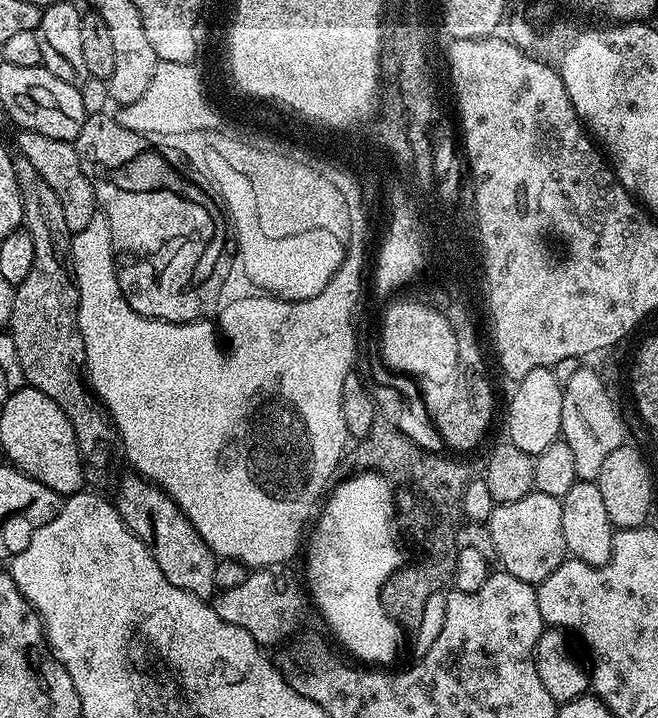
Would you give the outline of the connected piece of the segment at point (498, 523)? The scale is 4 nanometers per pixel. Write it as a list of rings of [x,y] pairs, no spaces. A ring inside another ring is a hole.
[[[534,490],[526,498],[518,498],[518,502],[497,504],[486,527],[496,547],[499,567],[522,582],[539,586],[566,559],[562,538],[562,506],[555,496]]]

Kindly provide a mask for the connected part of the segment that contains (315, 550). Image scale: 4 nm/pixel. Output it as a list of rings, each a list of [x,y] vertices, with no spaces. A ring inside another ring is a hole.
[[[355,474],[348,476],[349,480],[344,480],[340,485],[337,483],[331,489],[330,495],[323,501],[322,511],[319,513],[318,519],[315,521],[316,529],[312,532],[312,541],[307,541],[306,552],[308,548],[308,584],[306,580],[306,588],[310,593],[310,600],[320,607],[320,612],[324,615],[326,623],[332,627],[332,632],[357,656],[360,660],[369,660],[372,666],[388,666],[392,659],[397,659],[396,653],[396,632],[392,632],[392,624],[388,624],[383,616],[380,616],[380,608],[376,608],[376,588],[380,588],[380,580],[384,580],[384,576],[388,576],[388,568],[392,568],[392,564],[396,564],[396,551],[401,548],[398,543],[398,528],[391,524],[389,515],[389,496],[388,489],[384,483],[377,479],[359,479]]]

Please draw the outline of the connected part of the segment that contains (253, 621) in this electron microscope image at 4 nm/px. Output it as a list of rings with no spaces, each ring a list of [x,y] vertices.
[[[275,567],[252,570],[246,582],[234,586],[234,590],[217,591],[210,603],[218,618],[222,618],[222,622],[230,622],[230,626],[246,630],[246,634],[262,646],[283,645],[297,631],[295,628],[299,626],[300,615],[304,612],[304,600],[306,604],[306,592],[301,581],[299,584],[284,571],[288,570],[277,570]]]

